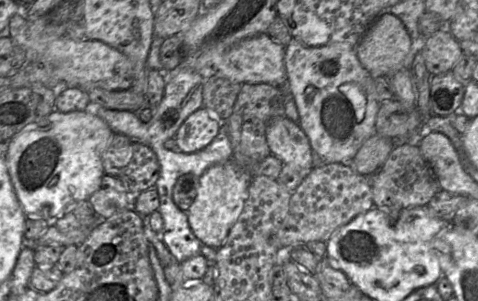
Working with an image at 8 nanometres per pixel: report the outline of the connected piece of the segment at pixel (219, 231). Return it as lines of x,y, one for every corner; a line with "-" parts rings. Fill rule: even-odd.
233,162
211,166
199,178
197,196
187,211
188,222
194,235
205,245
219,249
243,211
249,196
253,176

